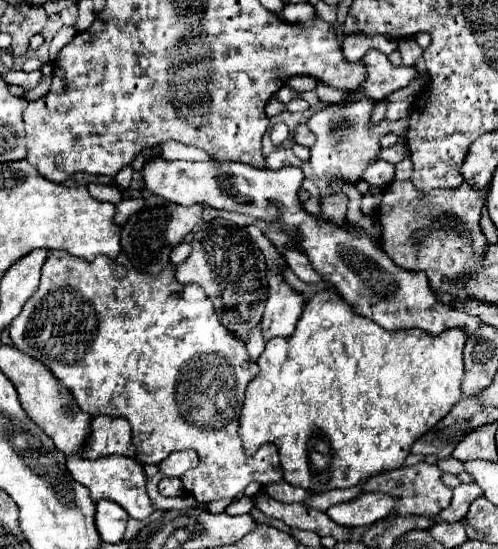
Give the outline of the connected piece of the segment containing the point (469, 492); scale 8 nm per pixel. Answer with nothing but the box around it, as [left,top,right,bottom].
[433,483,479,525]

